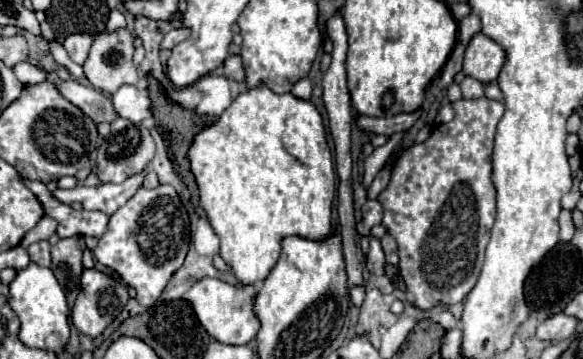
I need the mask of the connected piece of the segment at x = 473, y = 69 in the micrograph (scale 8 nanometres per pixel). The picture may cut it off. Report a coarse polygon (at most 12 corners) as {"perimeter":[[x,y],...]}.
{"perimeter":[[477,33],[463,73],[487,85],[507,63],[505,49]]}

